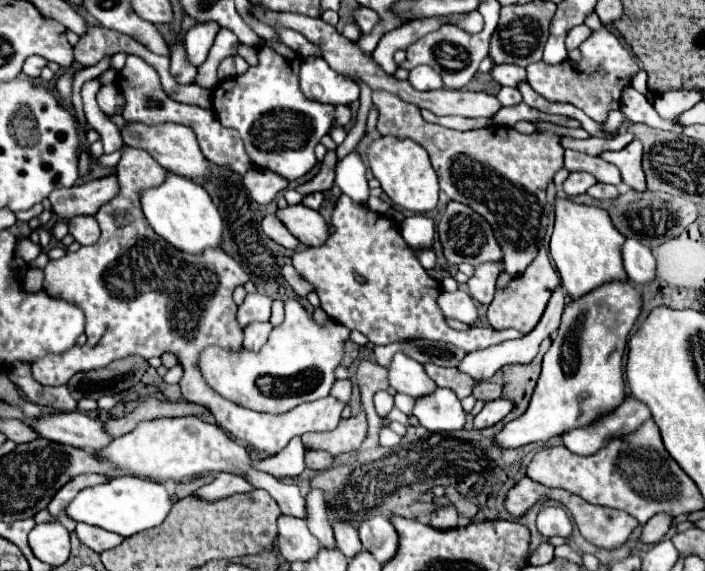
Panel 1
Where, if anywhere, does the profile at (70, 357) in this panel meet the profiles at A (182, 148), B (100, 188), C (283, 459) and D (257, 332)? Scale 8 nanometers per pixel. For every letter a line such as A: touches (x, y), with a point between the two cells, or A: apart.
A: touches (151, 156)
B: touches (111, 197)
C: touches (285, 446)
D: touches (242, 336)

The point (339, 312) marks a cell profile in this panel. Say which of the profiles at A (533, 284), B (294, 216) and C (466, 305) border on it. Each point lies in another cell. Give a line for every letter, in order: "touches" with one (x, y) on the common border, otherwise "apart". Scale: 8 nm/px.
A: touches (508, 327)
B: touches (317, 246)
C: touches (437, 304)

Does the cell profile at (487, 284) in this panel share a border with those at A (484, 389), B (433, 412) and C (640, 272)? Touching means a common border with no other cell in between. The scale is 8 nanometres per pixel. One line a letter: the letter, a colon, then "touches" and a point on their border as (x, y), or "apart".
A: apart
B: apart
C: apart

